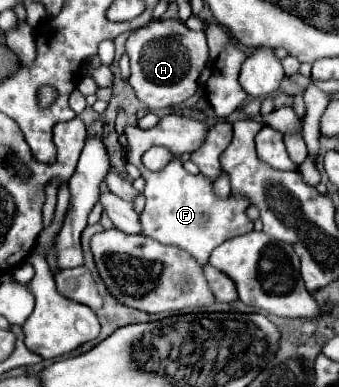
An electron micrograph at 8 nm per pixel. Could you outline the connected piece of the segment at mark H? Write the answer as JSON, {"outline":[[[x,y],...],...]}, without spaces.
{"outline":[[[153,19],[131,31],[125,49],[131,57],[129,83],[149,109],[165,109],[187,101],[195,93],[199,73],[209,59],[205,33],[191,31],[177,19]]]}

